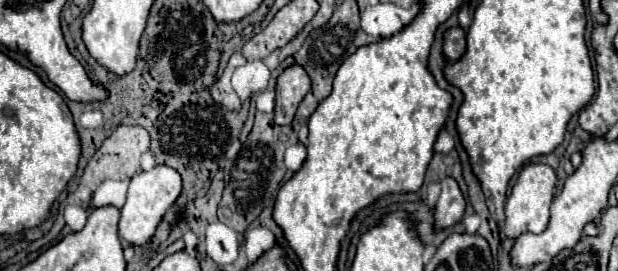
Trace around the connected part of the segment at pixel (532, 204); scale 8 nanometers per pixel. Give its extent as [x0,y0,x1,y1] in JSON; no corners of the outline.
[502,164,556,238]

